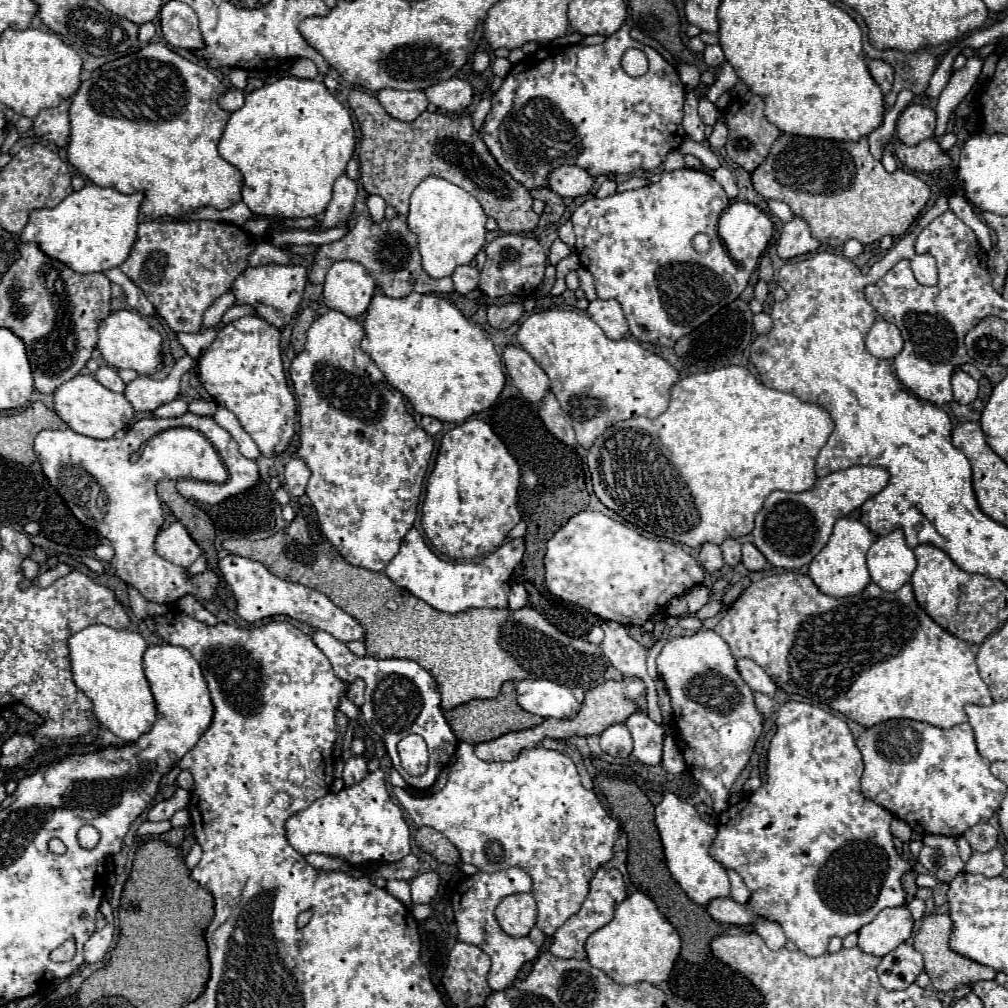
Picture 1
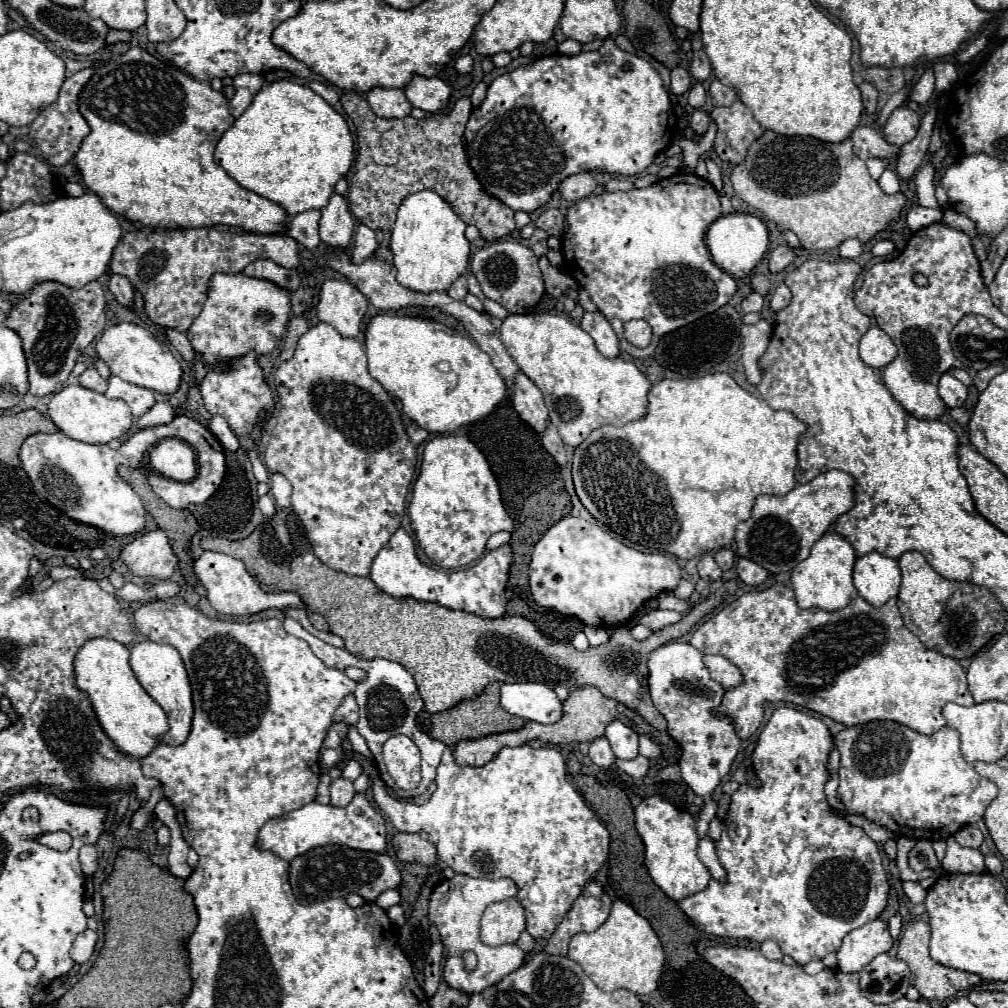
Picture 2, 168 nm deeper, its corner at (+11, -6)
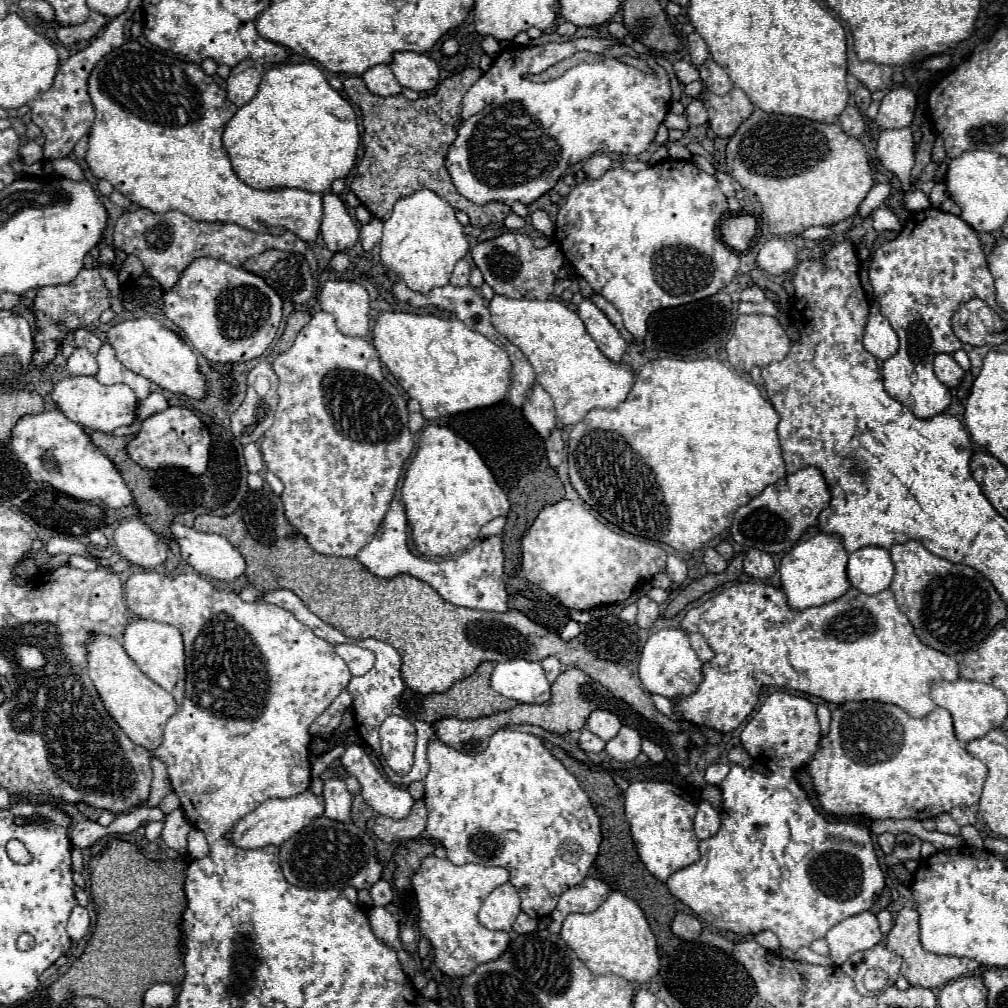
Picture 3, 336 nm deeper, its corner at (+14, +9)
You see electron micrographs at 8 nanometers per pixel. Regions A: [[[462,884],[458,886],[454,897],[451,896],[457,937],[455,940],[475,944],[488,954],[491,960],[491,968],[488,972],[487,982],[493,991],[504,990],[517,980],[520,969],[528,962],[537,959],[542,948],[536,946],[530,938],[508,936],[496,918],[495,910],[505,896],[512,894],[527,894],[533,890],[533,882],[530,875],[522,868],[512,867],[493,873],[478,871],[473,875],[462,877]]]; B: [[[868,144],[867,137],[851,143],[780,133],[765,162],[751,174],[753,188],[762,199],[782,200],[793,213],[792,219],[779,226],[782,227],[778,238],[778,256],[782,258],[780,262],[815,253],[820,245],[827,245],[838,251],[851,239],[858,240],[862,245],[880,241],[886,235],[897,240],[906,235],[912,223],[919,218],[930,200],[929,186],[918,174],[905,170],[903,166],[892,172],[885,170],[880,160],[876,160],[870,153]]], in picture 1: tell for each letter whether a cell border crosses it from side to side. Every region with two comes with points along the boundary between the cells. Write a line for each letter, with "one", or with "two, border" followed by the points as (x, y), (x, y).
A: one
B: two, border (793, 215), (800, 215), (807, 222), (810, 233), (821, 244)

